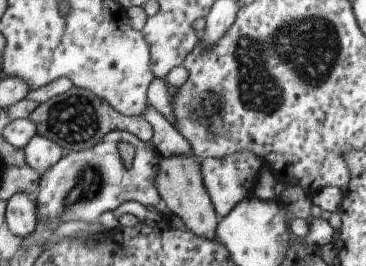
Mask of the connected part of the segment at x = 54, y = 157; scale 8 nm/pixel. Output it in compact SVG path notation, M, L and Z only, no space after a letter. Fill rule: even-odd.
M40 134L34 137L25 150L32 168L38 170L42 176L59 164L67 153L56 140L50 140Z

